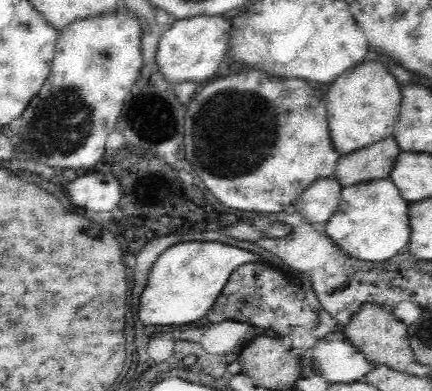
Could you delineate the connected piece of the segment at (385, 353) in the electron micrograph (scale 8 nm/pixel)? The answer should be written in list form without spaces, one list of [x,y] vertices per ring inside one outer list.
[[[375,303],[363,304],[359,311],[351,316],[350,323],[340,330],[351,341],[351,345],[365,356],[367,362],[375,366],[390,366],[391,369],[405,372],[409,364],[415,361],[407,338],[407,326],[399,322],[391,311]]]

